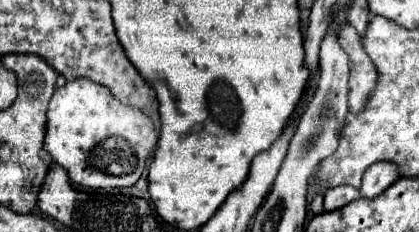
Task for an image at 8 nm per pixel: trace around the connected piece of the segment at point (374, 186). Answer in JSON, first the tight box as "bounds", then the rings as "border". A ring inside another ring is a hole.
{"bounds":[360,161,400,199],"border":[[[380,161],[376,165],[370,165],[362,177],[362,185],[360,185],[360,193],[366,199],[374,199],[378,197],[384,189],[388,189],[396,179],[400,177],[398,167],[394,163],[388,161]]]}

